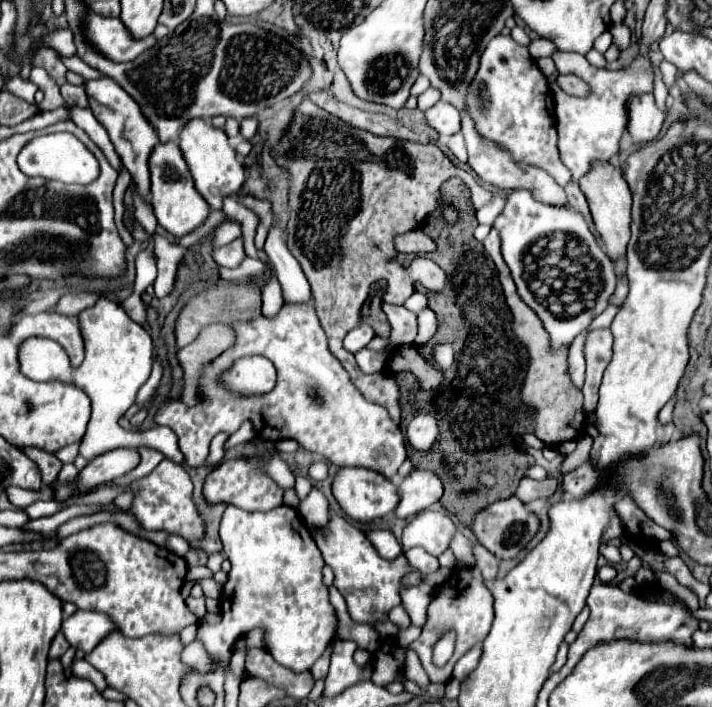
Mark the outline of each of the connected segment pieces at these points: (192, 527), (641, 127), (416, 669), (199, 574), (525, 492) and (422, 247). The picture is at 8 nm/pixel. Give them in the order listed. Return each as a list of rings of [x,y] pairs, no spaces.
[[[163,460],[149,476],[133,482],[131,490],[137,490],[131,512],[143,524],[145,530],[165,530],[181,534],[187,542],[195,542],[203,536],[205,524],[193,502],[193,484],[185,470],[185,466],[175,464],[171,460]]]
[[[653,94],[633,96],[629,100],[629,126],[627,130],[633,136],[635,144],[645,144],[657,138],[663,126],[665,114],[657,108]]]
[[[409,650],[406,654],[404,673],[410,681],[416,683],[422,690],[426,690],[430,684],[430,680],[420,663],[419,657],[413,650]]]
[[[198,566],[198,567],[191,567],[188,568],[185,580],[191,581],[191,580],[200,580],[203,578],[212,578],[213,573],[209,568],[206,566]]]
[[[523,478],[519,482],[515,496],[523,502],[531,502],[531,500],[537,500],[537,498],[551,498],[555,492],[557,492],[557,482],[553,478],[545,478],[545,480]]]
[[[419,228],[409,232],[409,234],[399,236],[395,244],[397,244],[397,250],[401,250],[401,252],[415,252],[415,250],[419,250],[419,252],[427,254],[427,252],[435,250],[435,242]]]

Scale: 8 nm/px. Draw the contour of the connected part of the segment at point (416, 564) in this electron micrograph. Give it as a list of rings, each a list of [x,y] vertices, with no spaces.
[[[415,546],[415,548],[407,550],[407,552],[405,552],[405,556],[407,556],[409,564],[421,572],[421,578],[425,578],[425,576],[433,574],[433,572],[440,568],[438,559],[428,554],[423,548],[420,548],[419,546]]]

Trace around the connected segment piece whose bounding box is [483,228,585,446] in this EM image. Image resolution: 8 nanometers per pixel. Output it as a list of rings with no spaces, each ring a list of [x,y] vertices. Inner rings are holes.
[[[491,228],[488,236],[483,240],[485,252],[493,258],[493,262],[499,270],[499,280],[505,292],[505,300],[513,312],[513,332],[515,336],[527,346],[529,350],[529,374],[525,378],[525,384],[521,388],[521,400],[525,406],[529,406],[529,410],[535,416],[535,436],[545,442],[547,446],[559,446],[561,442],[573,440],[575,436],[581,434],[583,424],[585,424],[585,410],[583,410],[583,394],[579,388],[575,388],[575,384],[569,378],[569,362],[567,362],[567,354],[569,354],[569,346],[561,346],[559,350],[551,348],[551,340],[547,330],[543,328],[543,322],[537,318],[537,314],[519,298],[515,282],[511,278],[511,272],[501,256],[501,240],[495,228]]]

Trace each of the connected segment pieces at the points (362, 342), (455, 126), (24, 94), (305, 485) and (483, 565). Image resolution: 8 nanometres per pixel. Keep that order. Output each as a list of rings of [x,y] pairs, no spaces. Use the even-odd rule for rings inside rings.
[[[361,324],[361,326],[357,326],[355,330],[351,330],[351,332],[345,336],[343,346],[345,346],[345,350],[347,350],[347,352],[357,354],[357,352],[359,352],[359,350],[363,350],[363,348],[373,340],[373,338],[375,338],[373,328],[371,328],[371,326],[367,326],[367,324]]]
[[[437,102],[425,110],[425,122],[439,132],[439,136],[453,136],[461,130],[461,112],[449,102]]]
[[[17,74],[17,76],[13,76],[13,78],[5,84],[5,90],[7,90],[9,94],[13,94],[13,96],[19,96],[19,98],[27,100],[27,102],[35,102],[34,97],[38,91],[38,87],[32,82],[29,82],[29,80],[23,80],[21,74]]]
[[[297,476],[295,482],[296,483],[294,488],[297,492],[297,495],[300,500],[303,500],[304,498],[306,498],[307,494],[309,494],[311,488],[313,487],[311,483],[308,483],[311,481],[307,476],[304,477]]]
[[[475,544],[475,558],[477,558],[477,568],[481,570],[485,580],[495,580],[499,572],[499,560],[485,550],[481,544]]]

